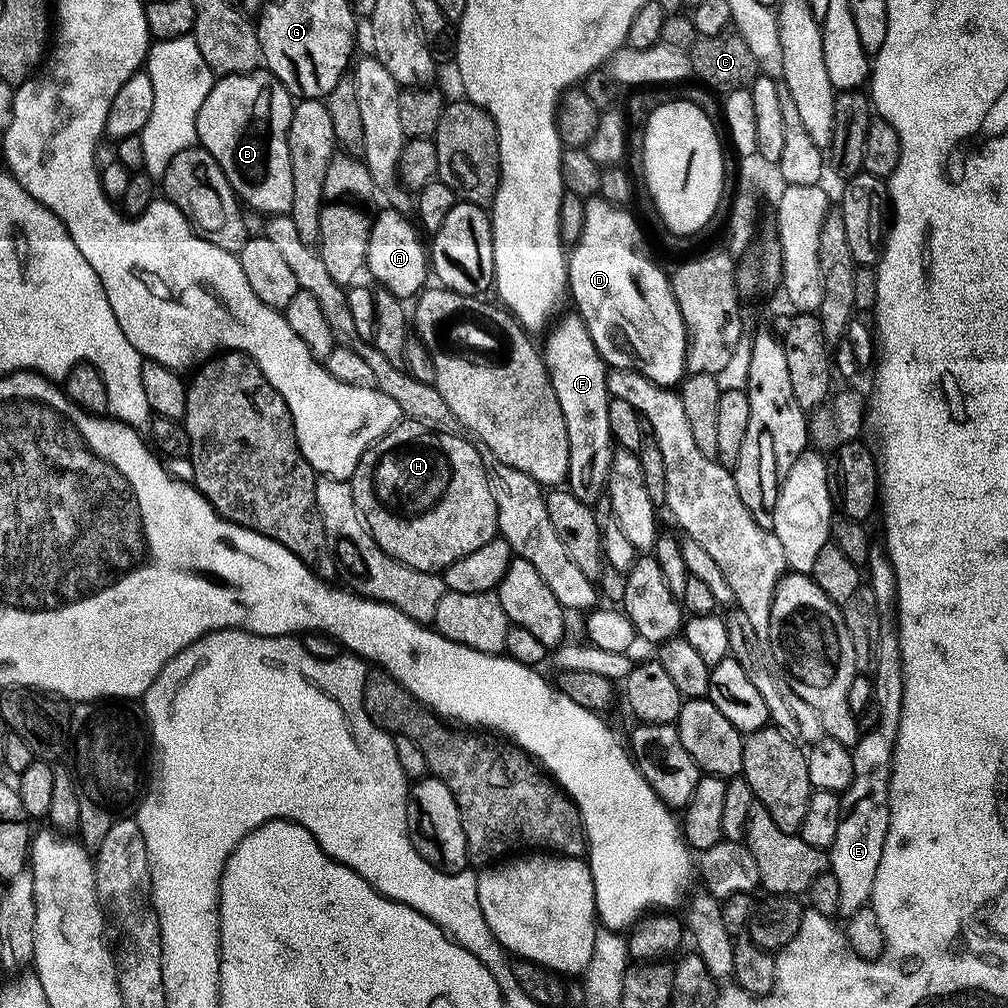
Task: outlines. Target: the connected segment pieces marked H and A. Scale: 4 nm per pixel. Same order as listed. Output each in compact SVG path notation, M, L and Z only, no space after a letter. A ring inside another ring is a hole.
M401 422L368 450L350 481L354 502L358 506L360 515L364 517L365 524L371 530L373 538L378 542L378 546L398 562L402 562L419 572L443 573L444 569L454 566L454 562L462 562L462 558L470 558L470 554L474 554L474 550L482 550L482 546L486 546L492 540L497 539L498 536L500 523L498 522L498 510L496 509L496 493L492 491L492 484L488 481L488 471L482 462L482 458L478 458L475 443L471 439L468 439L469 441L463 439L468 438L451 432L438 432L435 428L429 428L426 424Z
M384 210L381 216L379 213L373 219L366 272L377 280L380 288L390 290L390 294L394 294L399 300L412 302L429 287L430 248L426 242L424 245L425 237L421 229L413 221L412 225L408 219L405 213L395 210Z

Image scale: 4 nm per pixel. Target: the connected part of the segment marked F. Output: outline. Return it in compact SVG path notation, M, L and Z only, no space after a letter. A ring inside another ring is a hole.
M579 314L571 315L556 329L553 327L547 333L549 336L546 359L552 385L565 414L566 428L570 430L570 470L567 487L572 495L578 498L578 502L596 506L600 496L602 500L605 495L612 459L616 453L610 430L610 369L598 354L598 346L594 346L594 338L590 338L590 330L585 326L584 319Z

